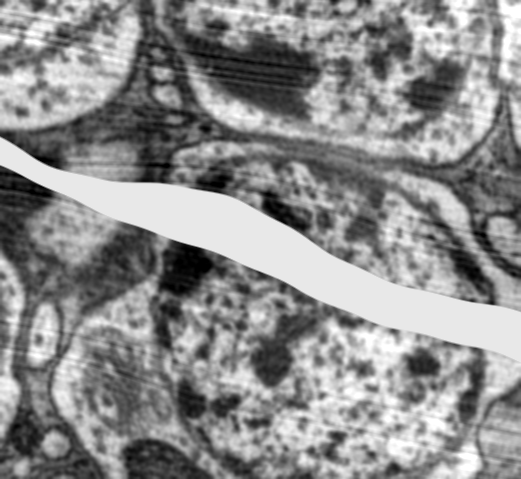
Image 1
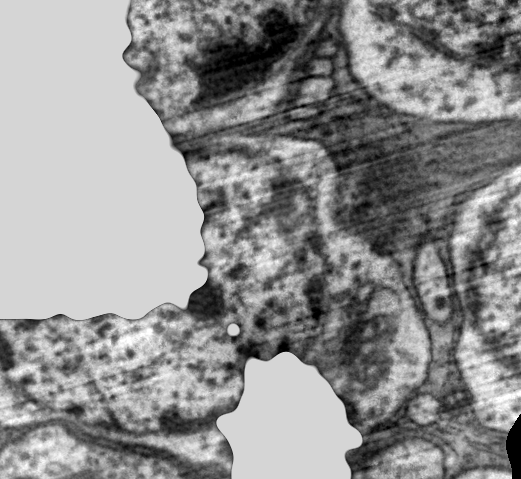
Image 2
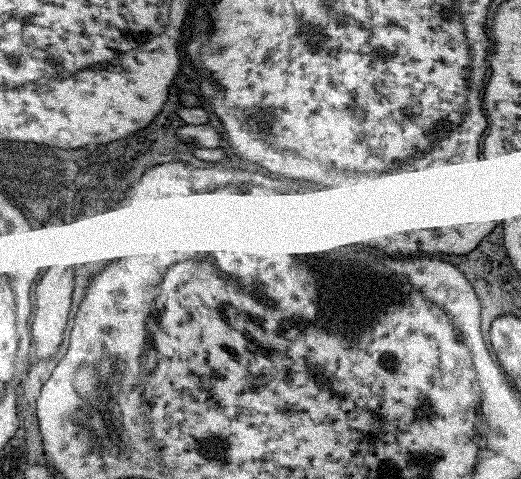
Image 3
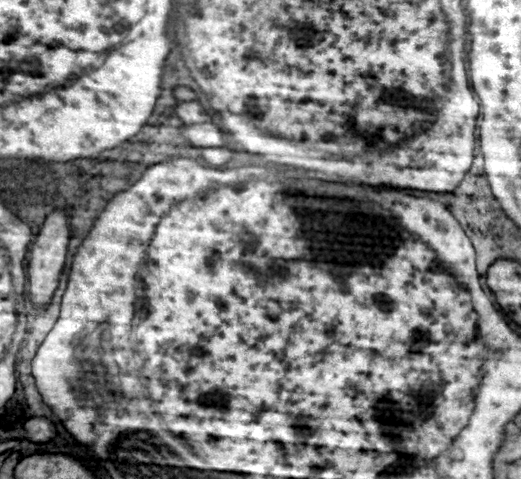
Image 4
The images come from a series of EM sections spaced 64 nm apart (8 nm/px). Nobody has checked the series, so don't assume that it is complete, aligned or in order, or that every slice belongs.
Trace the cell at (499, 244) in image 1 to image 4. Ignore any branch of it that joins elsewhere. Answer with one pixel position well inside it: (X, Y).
(513, 288)

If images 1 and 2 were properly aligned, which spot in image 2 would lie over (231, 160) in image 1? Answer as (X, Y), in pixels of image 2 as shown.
(263, 161)

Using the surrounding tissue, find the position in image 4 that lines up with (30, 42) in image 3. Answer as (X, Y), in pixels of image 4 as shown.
(15, 54)

